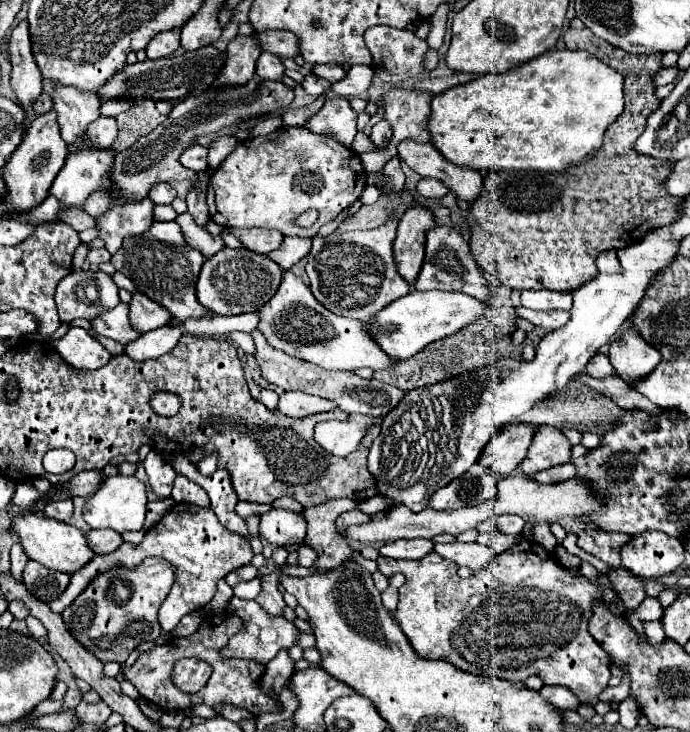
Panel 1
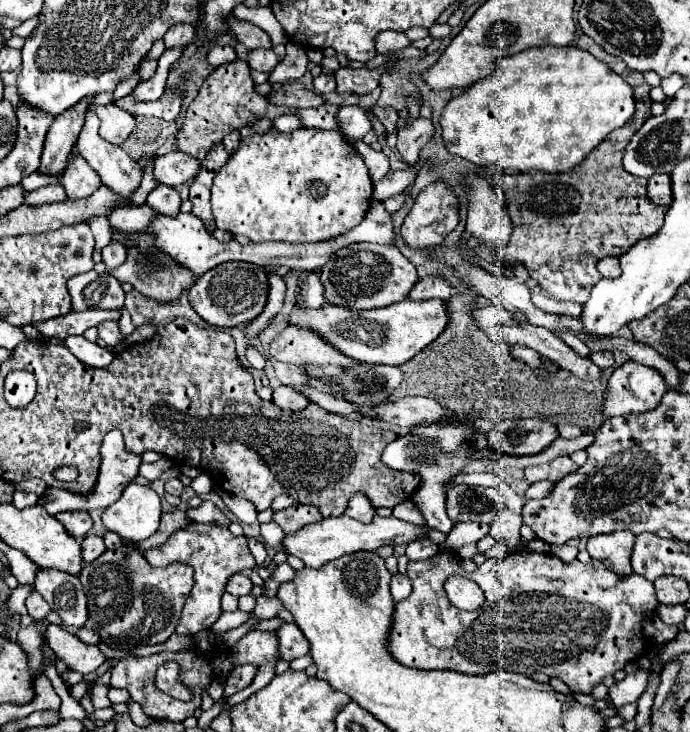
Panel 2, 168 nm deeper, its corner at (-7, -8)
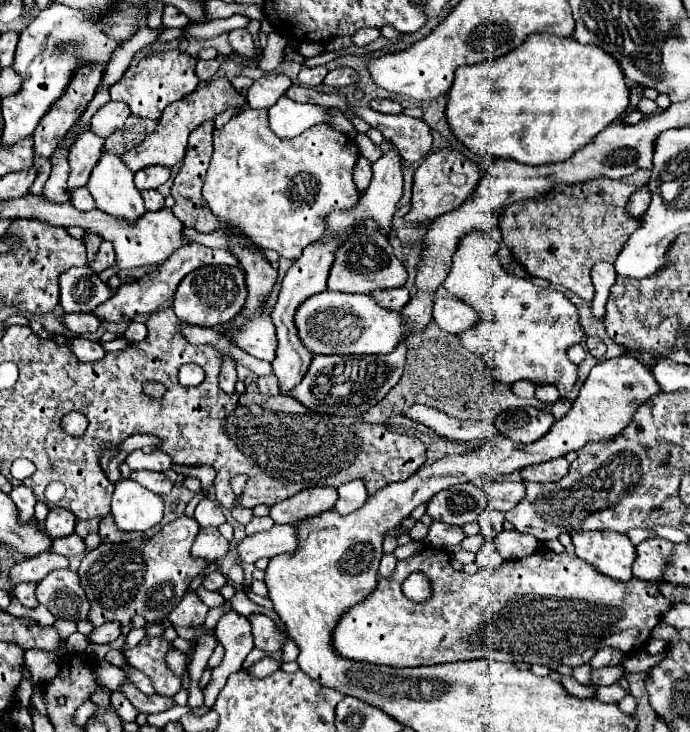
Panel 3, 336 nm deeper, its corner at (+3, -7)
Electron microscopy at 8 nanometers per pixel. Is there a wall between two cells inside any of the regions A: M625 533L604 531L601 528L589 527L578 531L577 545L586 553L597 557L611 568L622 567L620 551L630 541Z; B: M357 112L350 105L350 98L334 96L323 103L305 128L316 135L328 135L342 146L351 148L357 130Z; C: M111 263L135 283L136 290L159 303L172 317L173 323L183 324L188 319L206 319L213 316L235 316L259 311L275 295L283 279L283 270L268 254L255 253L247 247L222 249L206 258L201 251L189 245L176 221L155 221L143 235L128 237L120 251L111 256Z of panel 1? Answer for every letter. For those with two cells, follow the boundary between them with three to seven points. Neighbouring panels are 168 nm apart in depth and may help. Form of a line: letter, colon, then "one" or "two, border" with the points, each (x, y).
A: one
B: one
C: two, border (206, 258), (196, 279), (195, 295), (214, 315)

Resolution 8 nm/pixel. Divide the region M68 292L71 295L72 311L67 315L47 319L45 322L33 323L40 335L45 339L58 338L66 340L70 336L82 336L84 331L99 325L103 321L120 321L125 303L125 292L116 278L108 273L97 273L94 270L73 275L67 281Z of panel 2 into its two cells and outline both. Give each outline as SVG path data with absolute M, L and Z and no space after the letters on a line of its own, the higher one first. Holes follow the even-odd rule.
M94 270L73 275L67 281L71 295L72 311L82 312L88 309L113 311L122 309L125 292L116 278L108 273Z
M88 309L82 312L70 311L67 315L47 319L45 322L33 323L33 325L45 339L66 340L70 336L82 336L84 331L99 325L103 321L120 321L120 317L122 317L122 311L120 310Z

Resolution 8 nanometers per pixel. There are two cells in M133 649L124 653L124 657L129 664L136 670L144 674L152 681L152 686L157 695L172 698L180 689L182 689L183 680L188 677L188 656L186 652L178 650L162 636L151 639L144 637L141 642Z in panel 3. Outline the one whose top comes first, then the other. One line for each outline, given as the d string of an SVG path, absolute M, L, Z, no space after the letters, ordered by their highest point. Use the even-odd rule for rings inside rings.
M162 636L151 639L144 637L133 649L124 653L124 657L136 670L152 681L157 695L172 698L180 689L182 682L166 664L165 656L171 649L171 643Z
M171 645L169 653L165 656L165 661L171 672L173 672L181 682L188 677L189 661L186 652L182 652L182 650L178 650L176 646Z

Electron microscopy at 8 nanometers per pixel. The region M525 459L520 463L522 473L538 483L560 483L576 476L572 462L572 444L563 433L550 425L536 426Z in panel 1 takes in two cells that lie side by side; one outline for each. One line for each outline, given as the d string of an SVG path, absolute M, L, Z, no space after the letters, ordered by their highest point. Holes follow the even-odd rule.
M550 425L535 428L528 453L519 466L523 474L533 476L544 469L572 460L572 444L563 430Z
M572 460L567 461L561 465L550 467L550 469L544 469L538 473L535 473L531 478L538 483L549 484L549 483L560 483L562 480L567 480L575 477L577 469L573 465Z

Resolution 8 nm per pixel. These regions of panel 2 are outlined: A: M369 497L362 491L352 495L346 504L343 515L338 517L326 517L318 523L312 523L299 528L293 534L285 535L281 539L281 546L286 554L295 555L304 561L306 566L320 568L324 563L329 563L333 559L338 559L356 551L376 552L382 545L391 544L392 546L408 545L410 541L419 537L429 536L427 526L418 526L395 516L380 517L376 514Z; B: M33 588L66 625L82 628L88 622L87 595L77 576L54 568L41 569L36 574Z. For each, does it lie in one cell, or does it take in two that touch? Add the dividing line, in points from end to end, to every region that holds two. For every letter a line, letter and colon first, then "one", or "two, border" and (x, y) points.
A: two, border (375, 513), (368, 522), (362, 522), (343, 514)
B: one

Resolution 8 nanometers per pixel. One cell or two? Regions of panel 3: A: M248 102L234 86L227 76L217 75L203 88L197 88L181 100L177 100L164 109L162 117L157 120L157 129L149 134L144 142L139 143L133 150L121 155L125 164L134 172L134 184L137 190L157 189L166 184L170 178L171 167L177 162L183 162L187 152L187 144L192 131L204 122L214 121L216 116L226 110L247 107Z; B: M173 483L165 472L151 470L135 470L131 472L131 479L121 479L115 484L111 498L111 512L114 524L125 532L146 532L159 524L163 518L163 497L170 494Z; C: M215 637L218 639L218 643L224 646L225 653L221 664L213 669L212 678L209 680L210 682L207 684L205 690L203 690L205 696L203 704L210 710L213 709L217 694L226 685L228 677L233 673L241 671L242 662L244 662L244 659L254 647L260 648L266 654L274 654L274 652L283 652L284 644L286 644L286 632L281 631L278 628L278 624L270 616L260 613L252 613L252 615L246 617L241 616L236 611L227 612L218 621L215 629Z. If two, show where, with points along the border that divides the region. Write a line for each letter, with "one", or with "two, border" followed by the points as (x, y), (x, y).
A: two, border (170, 167), (161, 164), (146, 165), (134, 173)
B: two, border (131, 479), (147, 489), (162, 497)
C: two, border (248, 617), (252, 641), (255, 646)

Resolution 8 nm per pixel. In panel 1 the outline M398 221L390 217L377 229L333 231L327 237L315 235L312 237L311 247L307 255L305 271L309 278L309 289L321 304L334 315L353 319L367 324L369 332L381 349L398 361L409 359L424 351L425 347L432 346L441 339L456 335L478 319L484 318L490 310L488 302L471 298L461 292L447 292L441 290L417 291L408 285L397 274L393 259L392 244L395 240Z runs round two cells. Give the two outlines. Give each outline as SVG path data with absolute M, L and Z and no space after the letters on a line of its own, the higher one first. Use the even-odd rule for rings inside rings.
M390 217L377 229L333 231L327 237L315 235L307 255L305 271L309 289L321 304L334 315L372 324L376 315L413 289L397 274L392 244L398 221Z
M412 289L408 295L381 309L376 315L375 322L367 326L381 349L393 359L400 361L412 358L420 354L420 351L424 351L425 347L472 326L475 321L484 318L488 310L488 302L471 298L466 293Z

